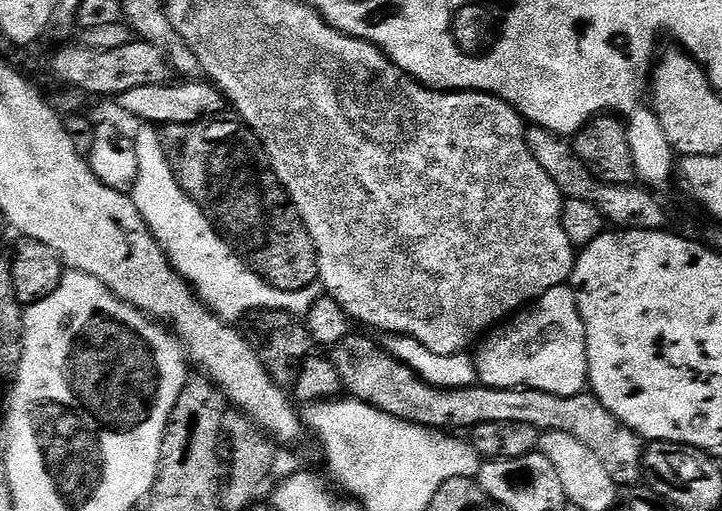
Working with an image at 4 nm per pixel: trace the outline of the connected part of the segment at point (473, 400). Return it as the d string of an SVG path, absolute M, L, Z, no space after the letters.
M349 334L331 349L330 359L344 383L343 391L349 397L368 403L386 414L397 416L408 423L437 430L471 430L486 422L523 422L542 432L561 432L578 438L602 462L618 486L636 486L641 483L644 470L645 441L630 430L591 391L577 396L559 396L533 388L435 388L392 355L383 343L375 344L368 336Z

